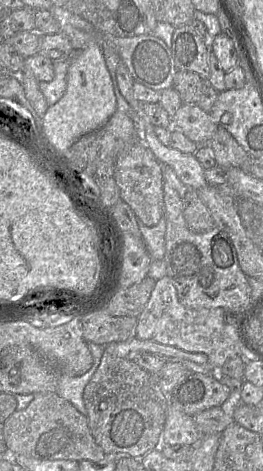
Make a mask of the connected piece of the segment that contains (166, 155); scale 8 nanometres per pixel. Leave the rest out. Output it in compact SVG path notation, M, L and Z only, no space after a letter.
M146 121L145 141L157 160L170 166L180 181L190 190L198 190L207 185L204 169L194 154L185 154L177 149L164 146L156 137L154 126Z

